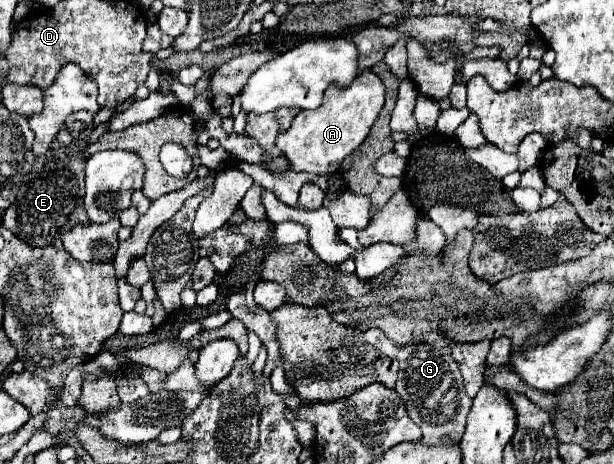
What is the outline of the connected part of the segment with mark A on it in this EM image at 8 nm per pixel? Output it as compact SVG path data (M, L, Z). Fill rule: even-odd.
M363 70L357 80L353 80L351 88L329 86L323 104L317 110L301 110L293 118L289 130L277 136L277 146L289 158L295 172L333 174L339 170L345 156L361 146L383 108L383 100L385 86L381 84L381 78L371 70Z

